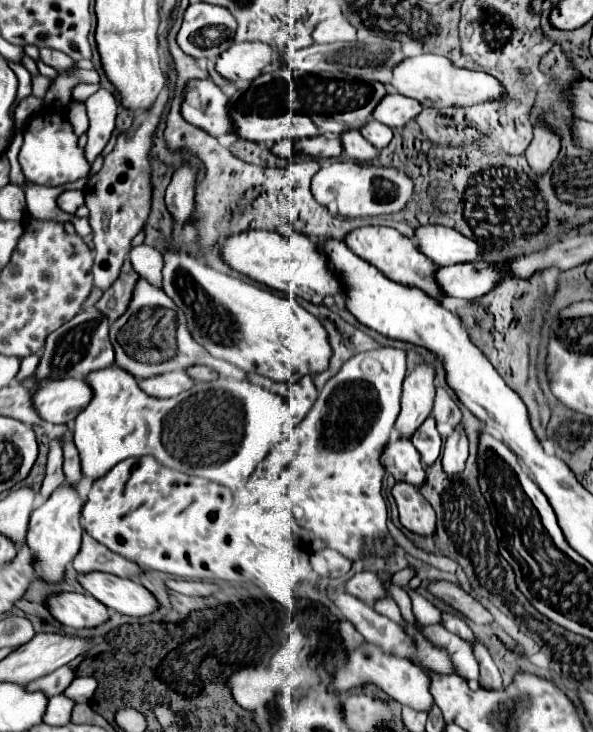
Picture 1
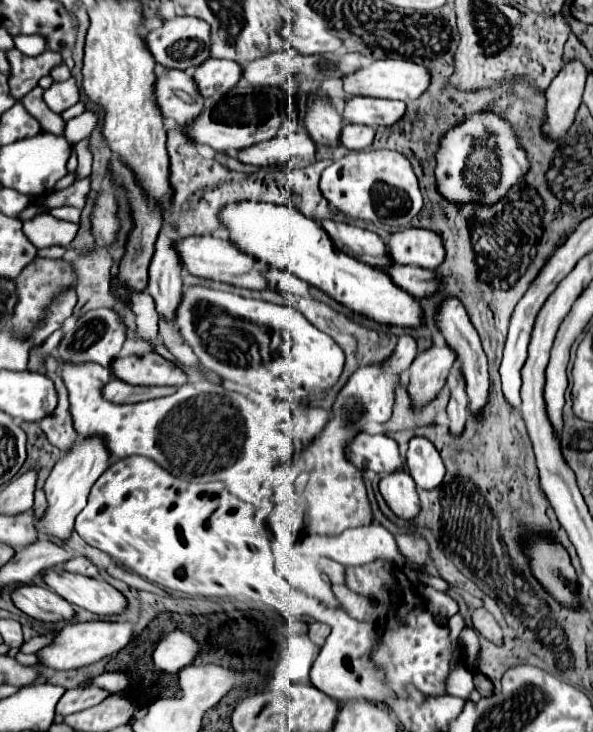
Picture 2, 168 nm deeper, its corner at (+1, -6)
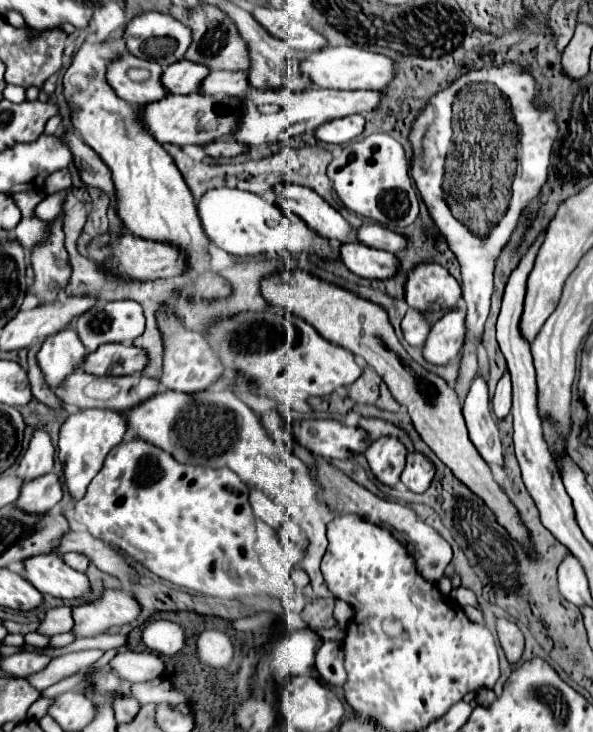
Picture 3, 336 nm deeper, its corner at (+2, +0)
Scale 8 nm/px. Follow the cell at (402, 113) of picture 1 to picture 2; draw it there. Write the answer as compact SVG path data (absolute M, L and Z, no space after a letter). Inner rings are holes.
M355 96L345 102L343 118L367 126L393 126L405 116L405 102Z

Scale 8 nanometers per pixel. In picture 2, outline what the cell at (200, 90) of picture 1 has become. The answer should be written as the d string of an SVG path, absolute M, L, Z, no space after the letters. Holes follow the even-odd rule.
M171 70L167 76L157 76L157 104L165 118L173 118L181 128L187 128L201 114L203 100L197 84L183 70Z

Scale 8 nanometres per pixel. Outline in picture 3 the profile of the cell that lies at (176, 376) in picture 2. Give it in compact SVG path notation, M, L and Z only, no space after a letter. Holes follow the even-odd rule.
M100 344L96 352L86 354L80 370L96 376L126 376L140 374L146 362L146 352L142 348L124 344Z

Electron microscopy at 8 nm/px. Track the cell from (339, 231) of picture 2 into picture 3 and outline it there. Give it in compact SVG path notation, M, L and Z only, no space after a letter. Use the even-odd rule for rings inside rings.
M278 184L274 192L276 204L286 214L304 220L316 234L338 242L348 240L350 224L338 214L338 210L334 210L322 196L318 196L310 188L296 184Z

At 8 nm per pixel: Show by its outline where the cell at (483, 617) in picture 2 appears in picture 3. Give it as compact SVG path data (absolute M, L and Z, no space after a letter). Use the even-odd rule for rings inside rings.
M498 620L498 640L500 640L500 646L506 652L508 662L510 664L520 662L522 652L524 652L524 636L514 622Z

